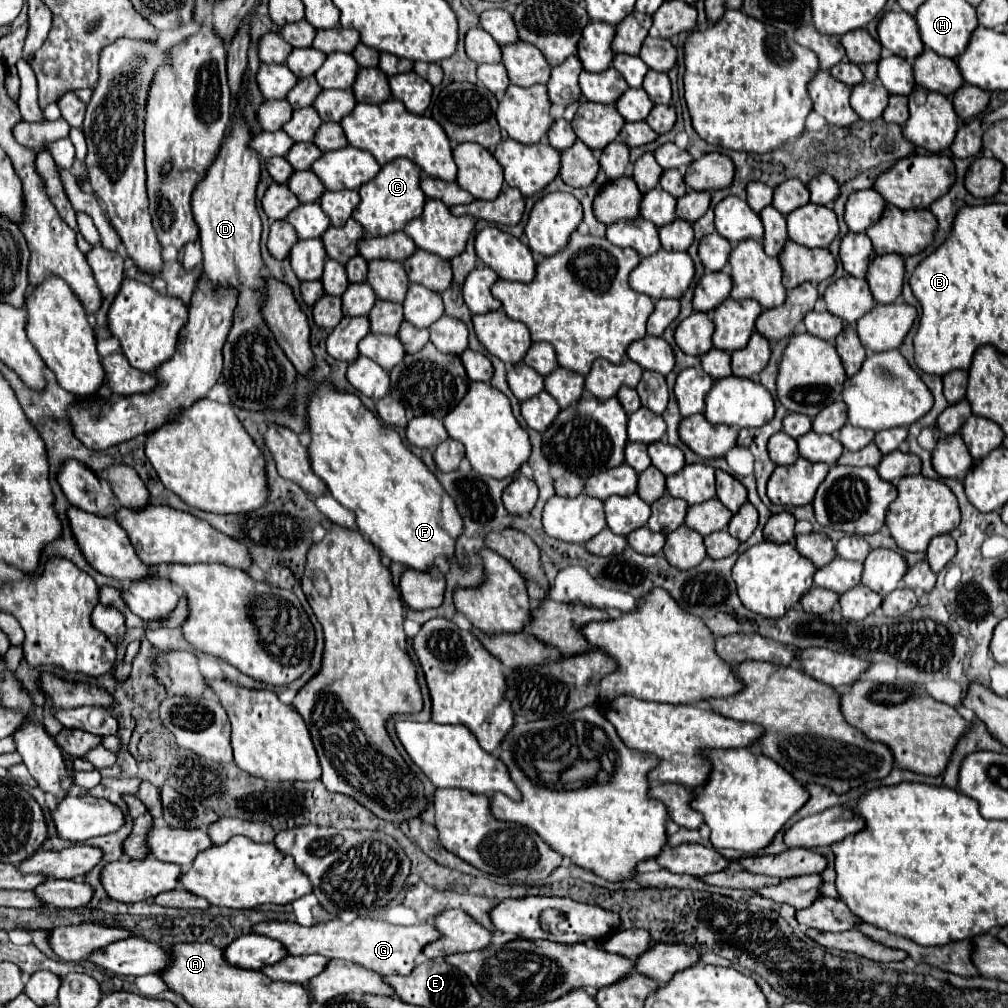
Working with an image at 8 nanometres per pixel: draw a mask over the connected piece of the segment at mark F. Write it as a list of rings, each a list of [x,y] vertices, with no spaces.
[[[319,385],[313,391],[309,403],[309,435],[311,443],[309,457],[315,475],[319,475],[331,495],[347,509],[357,515],[359,531],[369,537],[369,541],[391,561],[401,563],[403,567],[429,571],[437,567],[435,559],[453,559],[457,537],[463,533],[463,519],[453,503],[453,497],[441,487],[437,477],[427,469],[427,465],[413,455],[403,443],[395,429],[383,427],[373,411],[369,411],[357,395],[341,393],[331,385]]]

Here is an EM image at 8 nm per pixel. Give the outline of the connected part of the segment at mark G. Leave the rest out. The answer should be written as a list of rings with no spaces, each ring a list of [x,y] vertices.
[[[357,917],[351,923],[345,923],[341,919],[331,919],[315,927],[301,927],[289,921],[285,923],[269,921],[269,923],[255,925],[253,931],[269,939],[277,939],[279,943],[287,947],[289,955],[317,953],[329,959],[345,959],[345,961],[365,965],[367,969],[379,975],[409,975],[415,969],[415,959],[417,955],[421,955],[425,945],[441,939],[441,933],[431,924],[430,919],[419,925],[411,925],[411,927],[391,925],[387,921],[373,921],[373,919],[363,919],[363,917]]]

